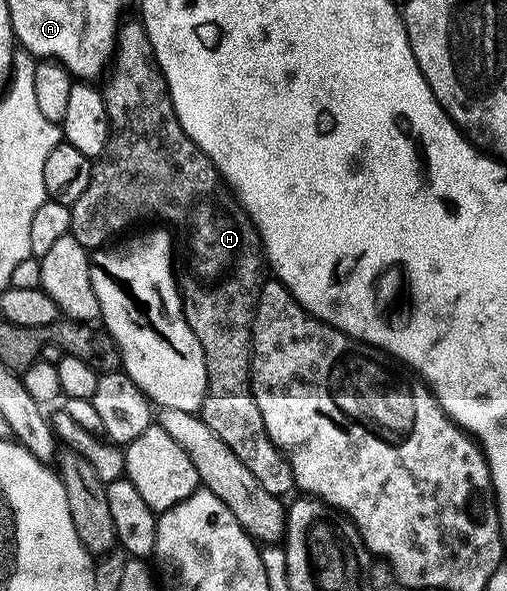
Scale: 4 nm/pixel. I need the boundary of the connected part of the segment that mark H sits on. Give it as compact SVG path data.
M138 19L130 20L119 29L115 58L106 77L107 88L102 89L109 110L111 137L103 155L94 161L89 188L71 206L73 226L70 236L77 238L77 242L88 250L103 250L112 243L111 236L129 231L142 220L163 215L172 224L170 227L174 235L187 243L187 273L181 276L183 313L193 334L197 334L197 342L201 342L201 350L205 350L207 397L201 413L203 420L209 430L213 430L213 434L217 434L217 438L221 438L221 442L225 442L225 446L229 446L229 450L233 450L233 454L245 462L253 478L257 478L257 482L261 482L269 494L287 498L290 492L296 491L293 466L269 438L265 418L261 418L261 410L257 410L251 389L251 331L255 325L255 307L259 304L259 295L269 279L263 239L259 237L255 223L239 199L227 187L217 166L213 166L197 142L185 134L185 126L181 126L175 113L169 82L157 62L147 27Z

